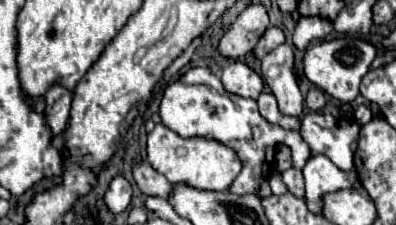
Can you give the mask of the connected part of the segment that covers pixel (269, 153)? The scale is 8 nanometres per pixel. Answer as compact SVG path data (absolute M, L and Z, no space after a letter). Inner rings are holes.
M205 67L191 69L185 73L179 81L169 83L169 87L163 93L159 115L163 119L163 125L175 131L179 137L209 137L213 141L219 141L227 147L231 147L237 157L243 163L243 171L235 179L235 183L229 187L231 193L245 195L245 193L259 193L261 183L269 177L273 171L275 151L277 145L288 145L292 151L292 167L302 170L309 159L309 147L299 139L297 131L275 127L267 123L257 109L257 101L243 99L237 95L229 95L221 81Z

